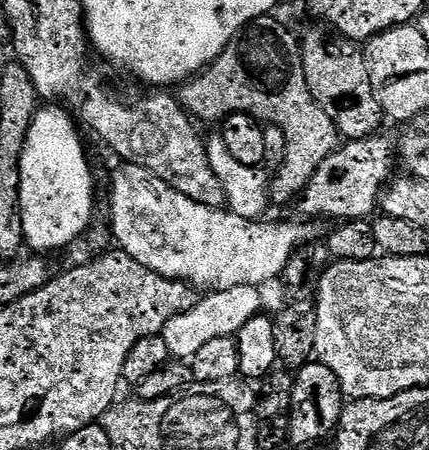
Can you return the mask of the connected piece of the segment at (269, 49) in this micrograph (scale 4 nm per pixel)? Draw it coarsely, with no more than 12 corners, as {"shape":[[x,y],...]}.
{"shape":[[255,19],[180,88],[193,117],[283,129],[268,189],[300,196],[339,132],[298,36]]}

